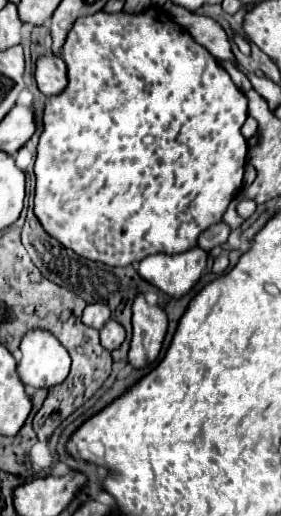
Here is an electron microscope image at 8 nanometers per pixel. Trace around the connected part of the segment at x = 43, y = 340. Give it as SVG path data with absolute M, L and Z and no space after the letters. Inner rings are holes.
M29 329L19 349L23 357L17 373L25 385L49 389L67 377L71 357L49 329Z

